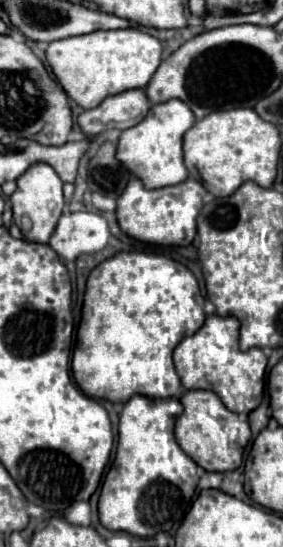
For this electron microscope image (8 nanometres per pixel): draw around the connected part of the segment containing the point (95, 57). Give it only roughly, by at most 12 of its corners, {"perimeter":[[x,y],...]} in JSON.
{"perimeter":[[133,26],[51,42],[71,100],[145,88],[163,44]]}

